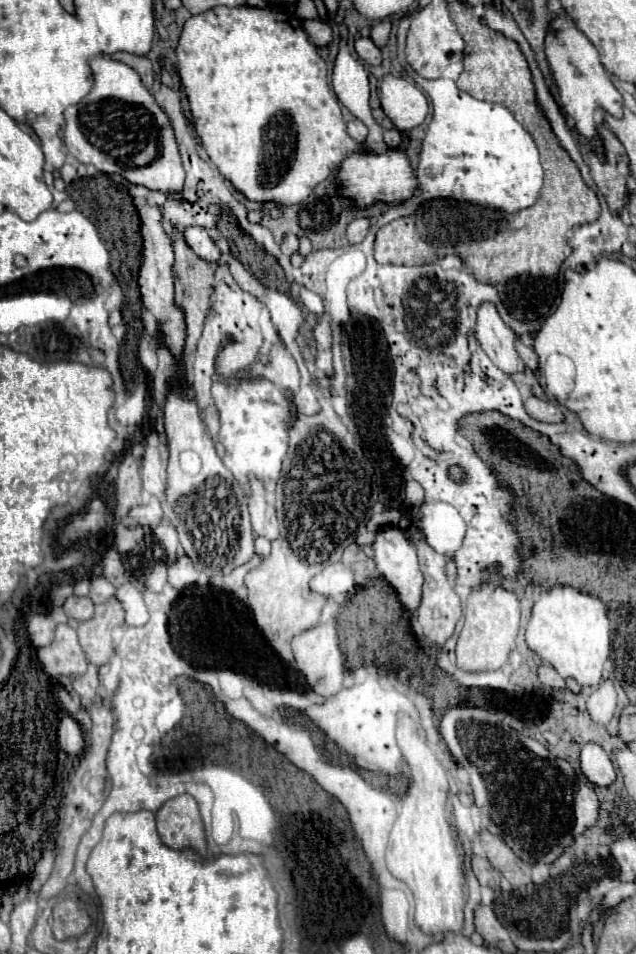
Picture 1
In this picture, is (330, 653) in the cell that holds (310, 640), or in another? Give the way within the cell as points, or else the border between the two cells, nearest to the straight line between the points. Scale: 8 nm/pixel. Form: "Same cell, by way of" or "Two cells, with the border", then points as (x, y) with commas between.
Same cell, by way of (320, 647)

